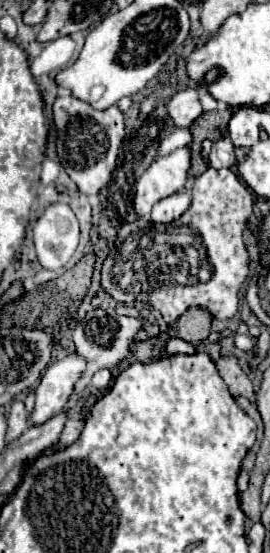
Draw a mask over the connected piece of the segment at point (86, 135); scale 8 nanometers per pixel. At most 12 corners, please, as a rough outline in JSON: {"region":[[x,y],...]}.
{"region":[[53,102],[57,156],[87,196],[115,170],[125,136],[117,106]]}

